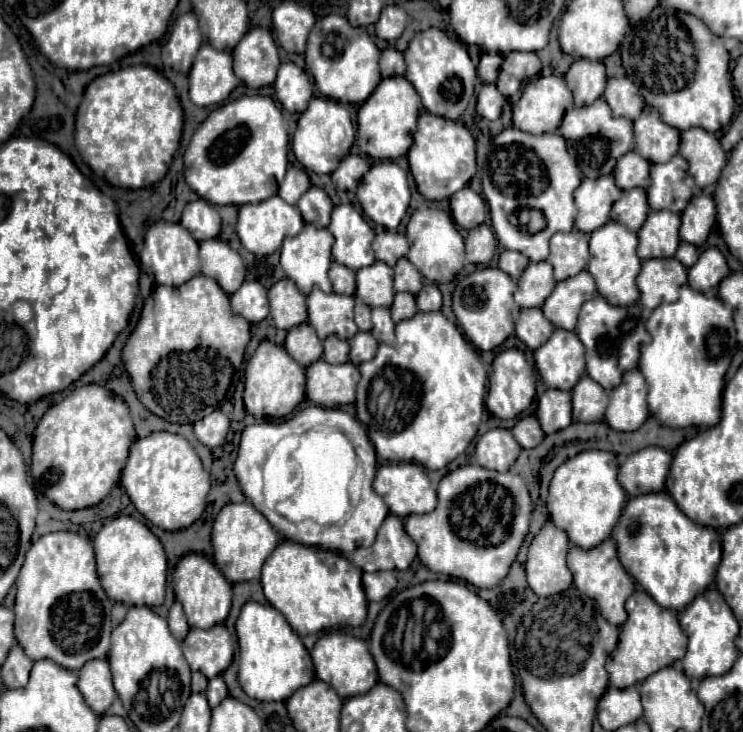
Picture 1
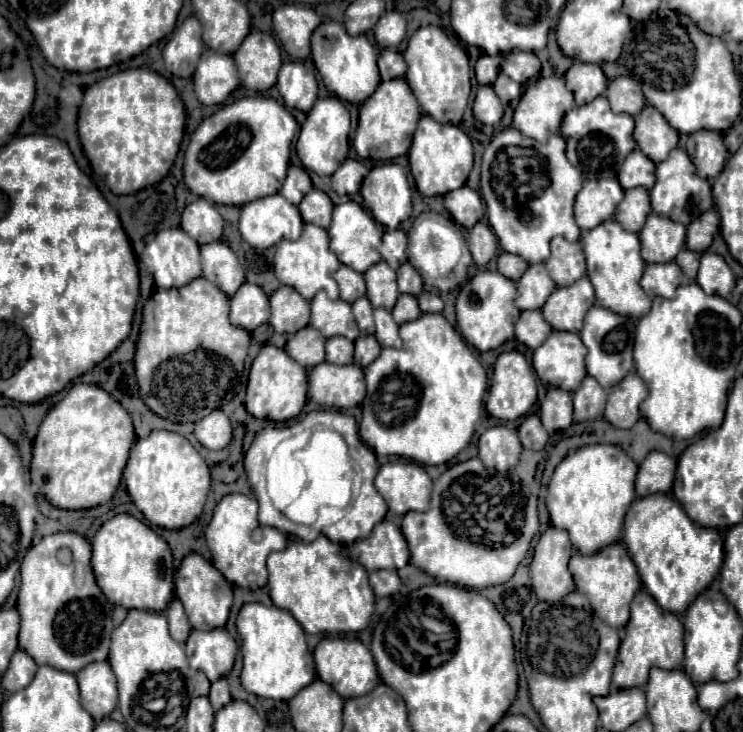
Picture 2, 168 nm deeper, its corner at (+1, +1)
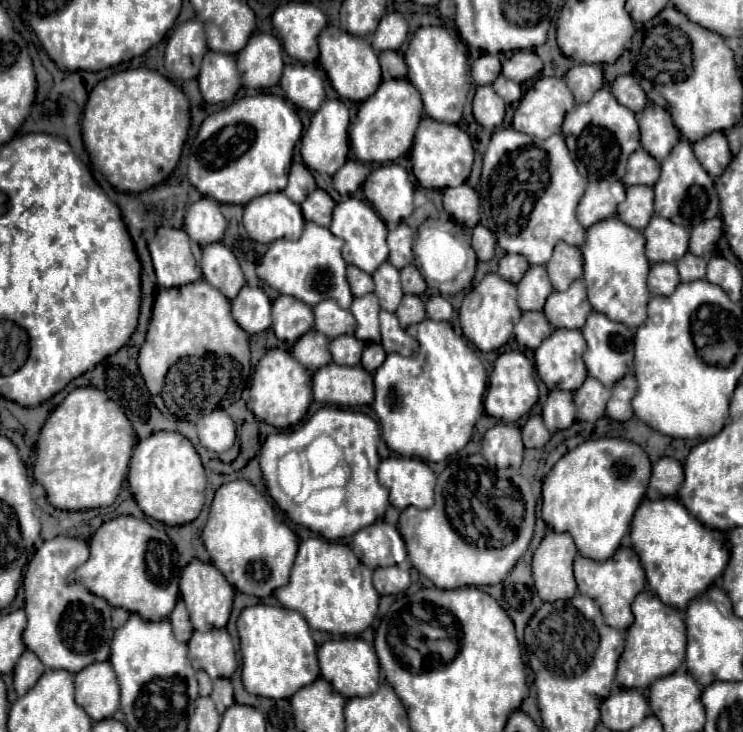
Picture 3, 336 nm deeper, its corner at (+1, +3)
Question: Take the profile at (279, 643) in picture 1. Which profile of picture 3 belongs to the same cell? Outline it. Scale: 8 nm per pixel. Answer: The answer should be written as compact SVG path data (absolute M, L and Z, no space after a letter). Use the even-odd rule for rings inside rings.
M252 605L238 617L238 635L242 655L242 683L248 693L270 699L290 699L300 687L320 677L316 643L306 619L298 611L274 605Z

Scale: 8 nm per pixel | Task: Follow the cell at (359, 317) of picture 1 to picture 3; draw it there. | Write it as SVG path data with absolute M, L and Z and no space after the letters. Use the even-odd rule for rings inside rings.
M368 293L364 297L356 297L350 305L350 311L358 321L356 339L364 343L380 343L380 327L378 327L380 305L376 295Z

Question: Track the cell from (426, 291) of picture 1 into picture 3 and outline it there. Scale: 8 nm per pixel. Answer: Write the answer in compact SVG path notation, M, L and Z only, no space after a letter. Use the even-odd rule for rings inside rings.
M442 295L426 297L426 313L434 321L448 321L452 315L452 305Z

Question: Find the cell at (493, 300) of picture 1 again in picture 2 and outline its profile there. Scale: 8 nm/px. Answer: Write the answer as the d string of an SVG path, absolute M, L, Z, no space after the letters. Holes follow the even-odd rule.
M484 271L474 275L468 283L462 285L460 295L456 299L456 319L462 337L476 347L478 351L498 349L504 341L514 337L514 319L510 313L520 315L520 309L514 305L516 283L508 281L508 277L500 277L498 271Z

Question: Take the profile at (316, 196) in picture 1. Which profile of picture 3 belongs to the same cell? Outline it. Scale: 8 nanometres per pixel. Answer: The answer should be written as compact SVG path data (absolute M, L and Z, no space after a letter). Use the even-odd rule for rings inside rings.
M322 189L312 191L312 195L308 195L308 199L300 207L302 207L302 215L306 221L312 221L312 223L318 223L324 227L330 225L334 199L326 191L322 191Z

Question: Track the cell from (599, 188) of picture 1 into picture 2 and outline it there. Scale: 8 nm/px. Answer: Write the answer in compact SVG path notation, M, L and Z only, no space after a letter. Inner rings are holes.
M617 178L585 180L574 205L578 227L594 229L602 221L610 219L624 193Z

